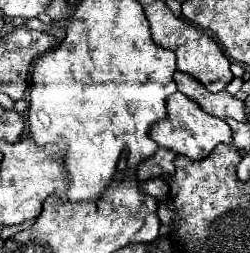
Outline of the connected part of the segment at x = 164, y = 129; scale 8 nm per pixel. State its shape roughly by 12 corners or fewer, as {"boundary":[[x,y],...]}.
{"boundary":[[182,92],[150,138],[190,160],[232,144],[224,120]]}

